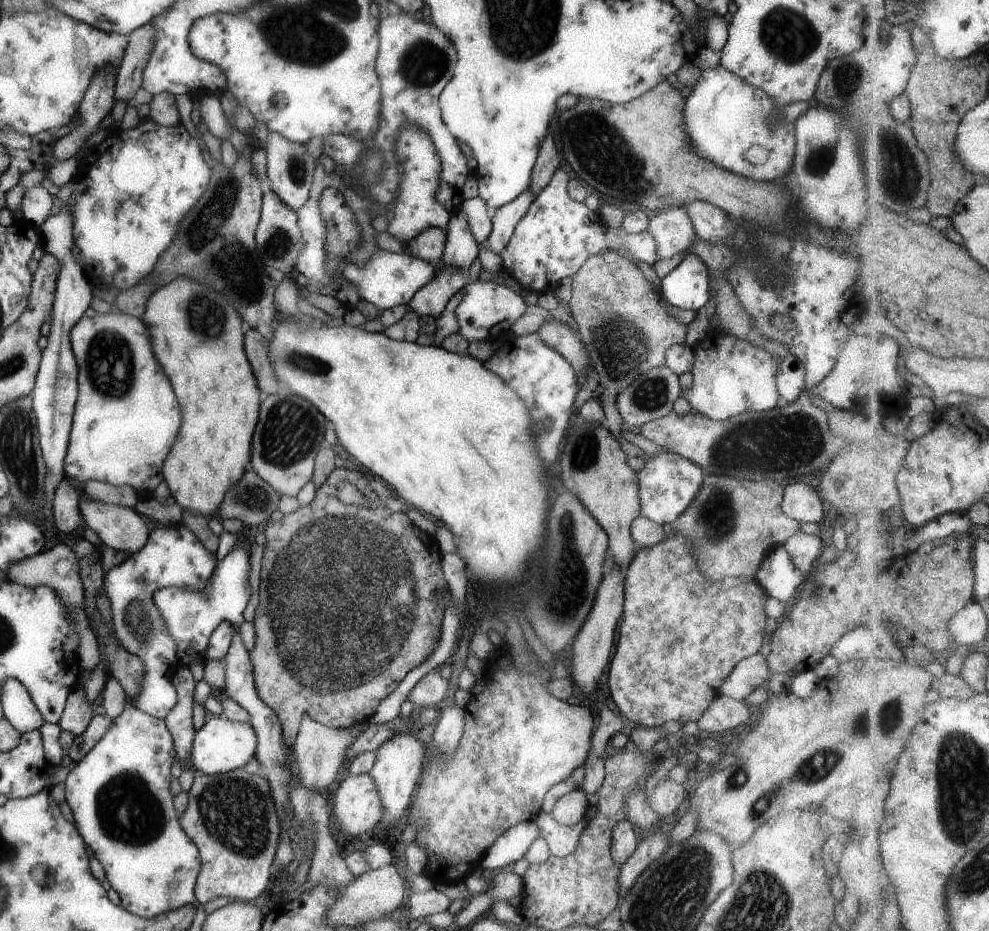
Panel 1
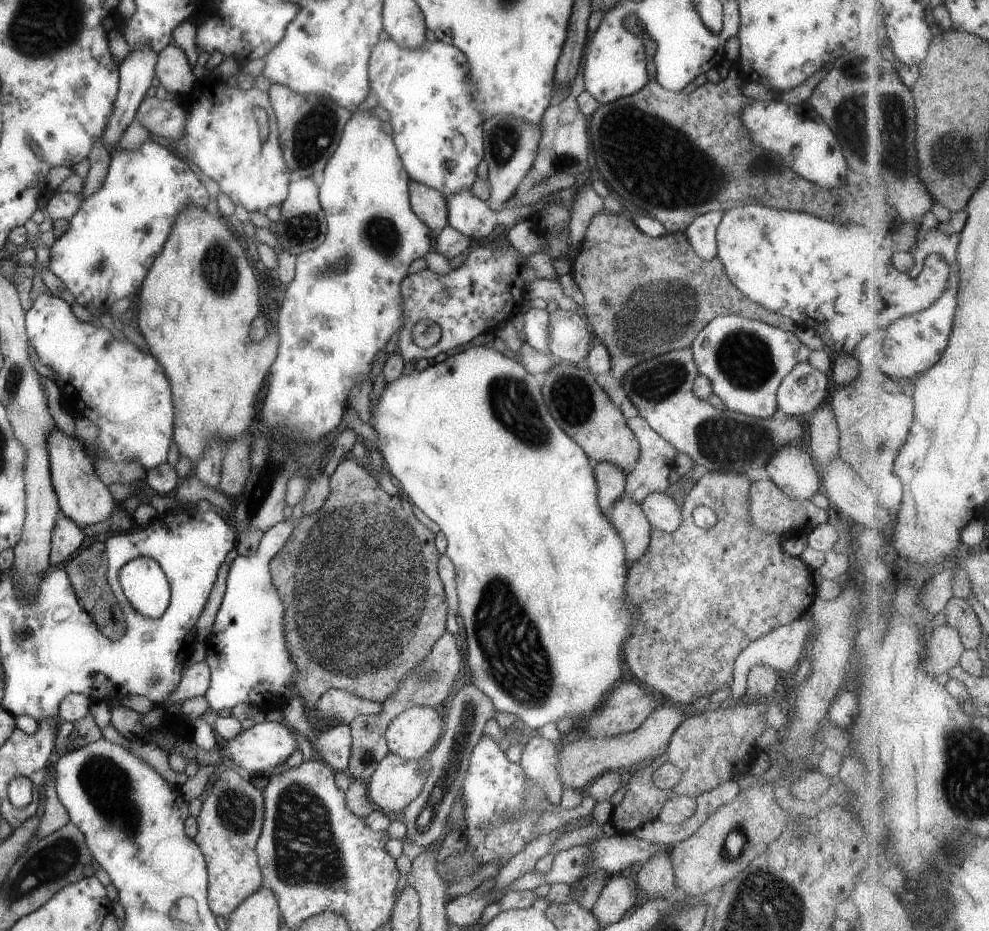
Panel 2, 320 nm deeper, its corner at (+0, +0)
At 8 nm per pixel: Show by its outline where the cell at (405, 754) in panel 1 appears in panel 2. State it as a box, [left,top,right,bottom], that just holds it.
[385,707,443,760]

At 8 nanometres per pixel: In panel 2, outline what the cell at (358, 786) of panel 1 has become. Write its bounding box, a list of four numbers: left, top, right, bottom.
[364,752,429,817]

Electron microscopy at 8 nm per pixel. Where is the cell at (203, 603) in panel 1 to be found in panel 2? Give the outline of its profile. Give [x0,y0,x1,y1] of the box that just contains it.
[204,519,296,712]

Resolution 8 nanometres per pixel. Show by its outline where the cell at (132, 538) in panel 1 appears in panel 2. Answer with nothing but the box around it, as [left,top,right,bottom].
[46,426,117,527]

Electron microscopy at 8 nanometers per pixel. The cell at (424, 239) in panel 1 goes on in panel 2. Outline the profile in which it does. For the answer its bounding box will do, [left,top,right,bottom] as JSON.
[408,180,447,232]

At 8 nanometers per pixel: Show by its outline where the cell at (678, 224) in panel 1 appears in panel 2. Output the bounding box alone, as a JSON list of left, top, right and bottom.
[682,211,724,260]

